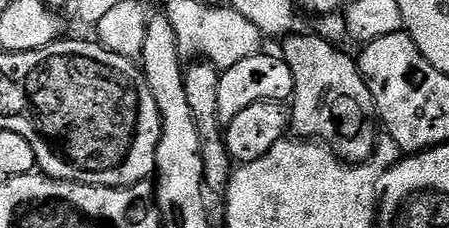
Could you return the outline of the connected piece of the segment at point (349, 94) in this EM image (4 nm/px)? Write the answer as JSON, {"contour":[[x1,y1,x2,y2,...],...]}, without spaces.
{"contour":[[294,32,281,39,280,54,286,59,288,68,292,68,292,80,294,81,292,95,294,106,289,107,290,124,293,133,299,139,321,140,334,151,334,155,347,164,367,162,374,154,374,147,378,145,380,137,380,122,376,117,372,92,362,78,359,63,355,59,353,62,344,51,337,50,330,42,333,41,329,37,319,36,314,32,311,34]]}

